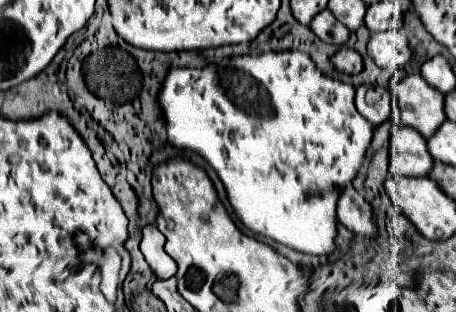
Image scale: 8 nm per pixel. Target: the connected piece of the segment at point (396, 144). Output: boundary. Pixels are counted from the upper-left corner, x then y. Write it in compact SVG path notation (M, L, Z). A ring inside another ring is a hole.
M394 126L390 132L388 170L392 176L428 176L434 160L426 152L426 140L412 128Z

